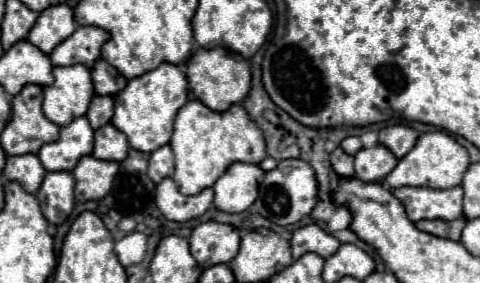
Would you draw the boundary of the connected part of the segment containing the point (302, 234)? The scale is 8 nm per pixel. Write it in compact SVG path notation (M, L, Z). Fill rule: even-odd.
M306 225L292 233L292 255L300 259L306 253L318 253L320 257L328 259L340 249L340 241L330 233L322 231L318 225Z

